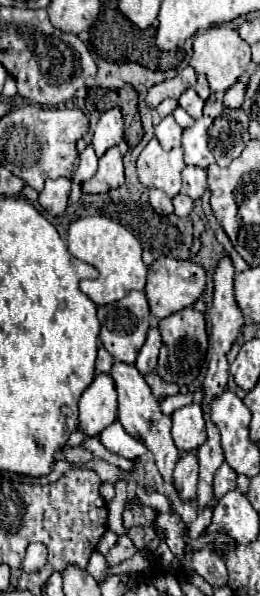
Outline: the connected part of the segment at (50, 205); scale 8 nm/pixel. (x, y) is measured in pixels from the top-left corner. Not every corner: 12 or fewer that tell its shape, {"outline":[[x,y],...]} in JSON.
{"outline":[[68,178],[48,180],[40,192],[40,206],[50,216],[66,210]]}

